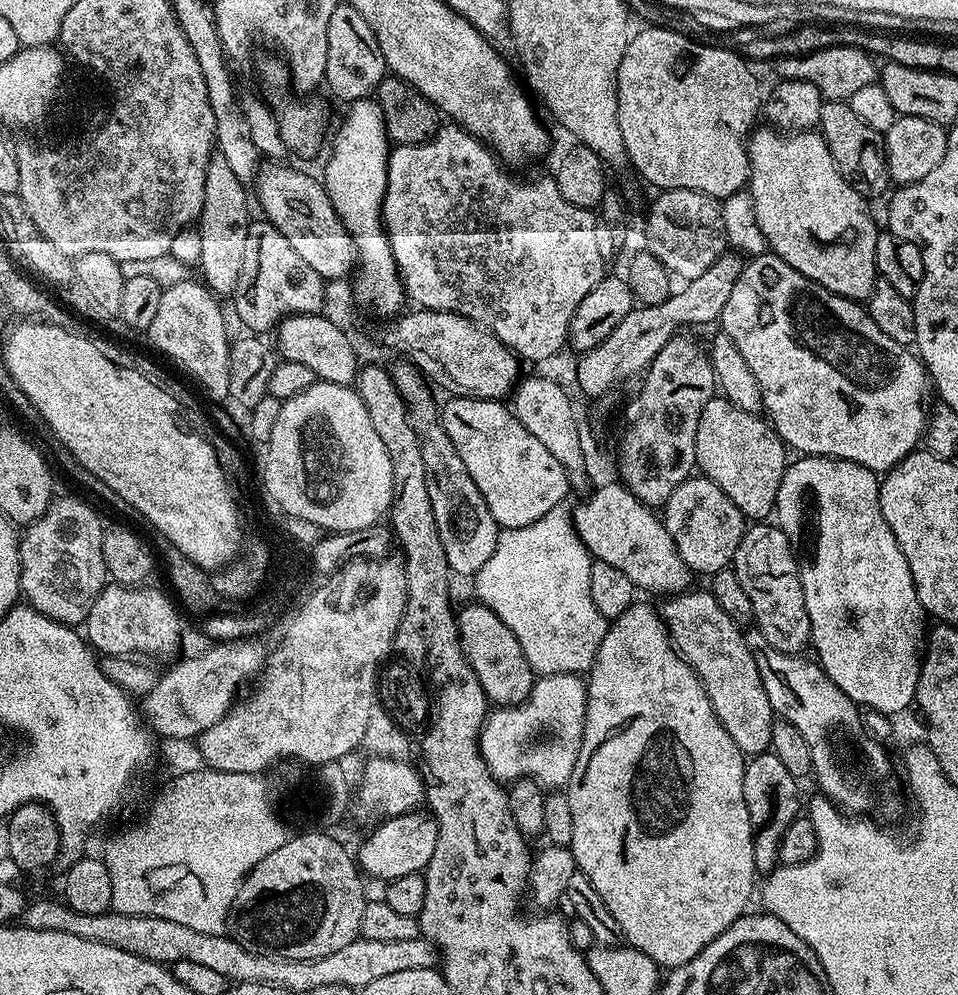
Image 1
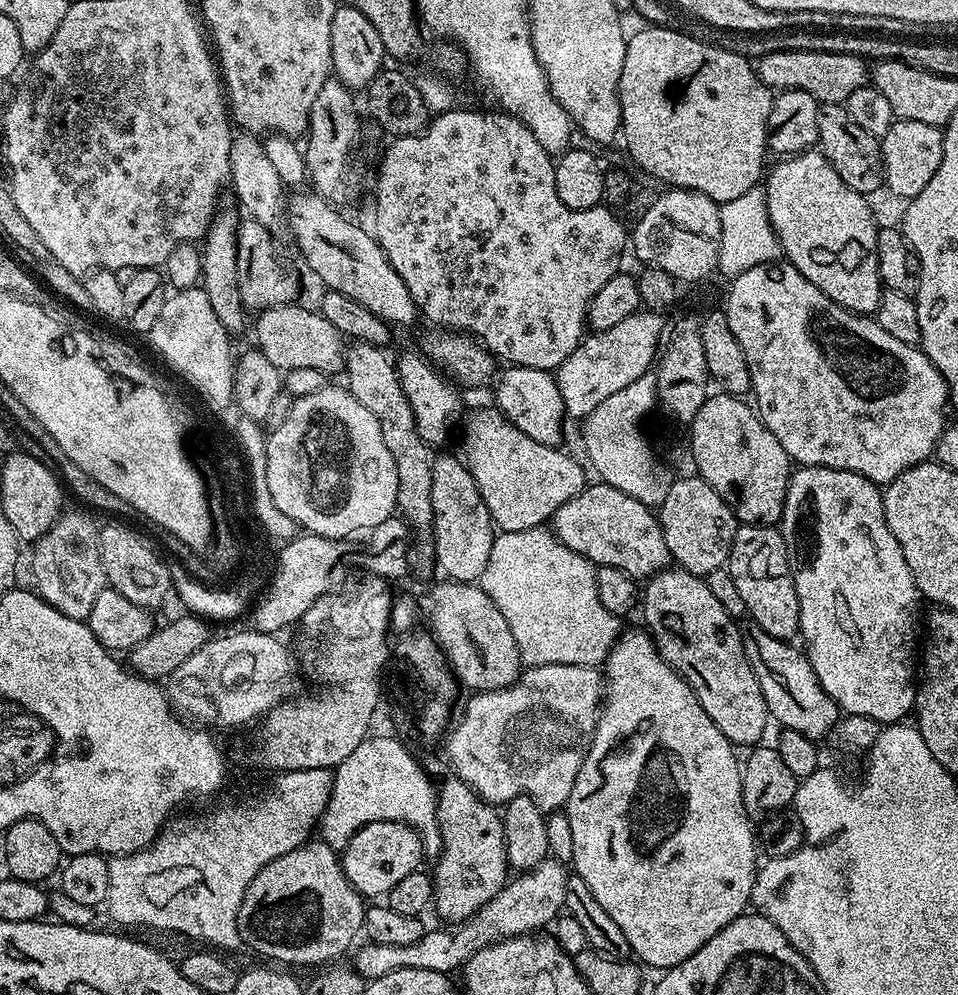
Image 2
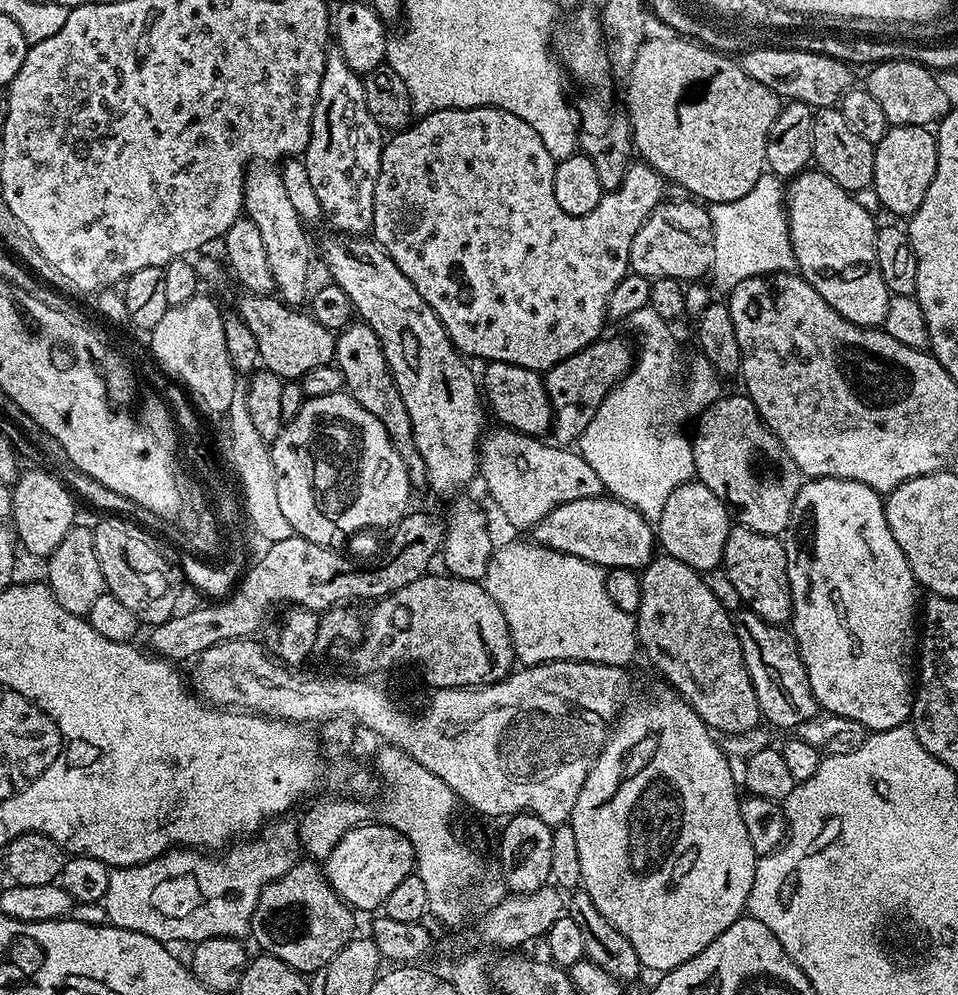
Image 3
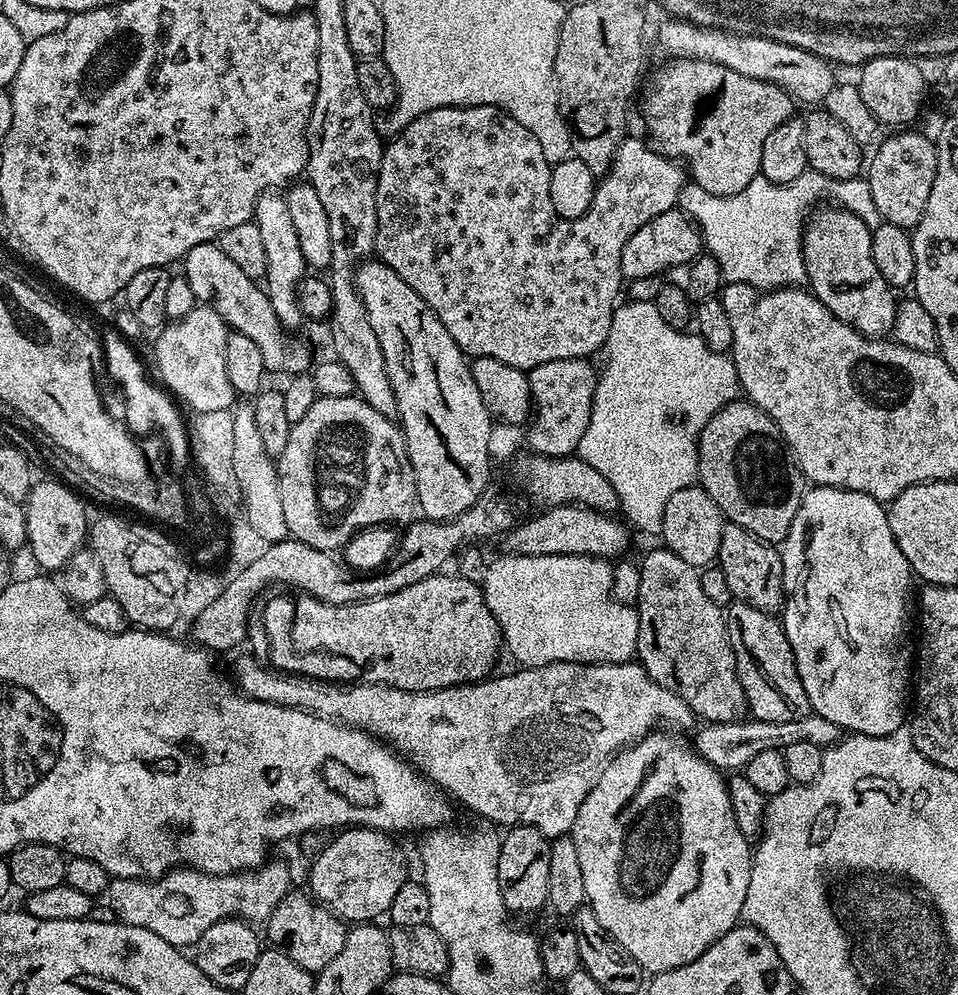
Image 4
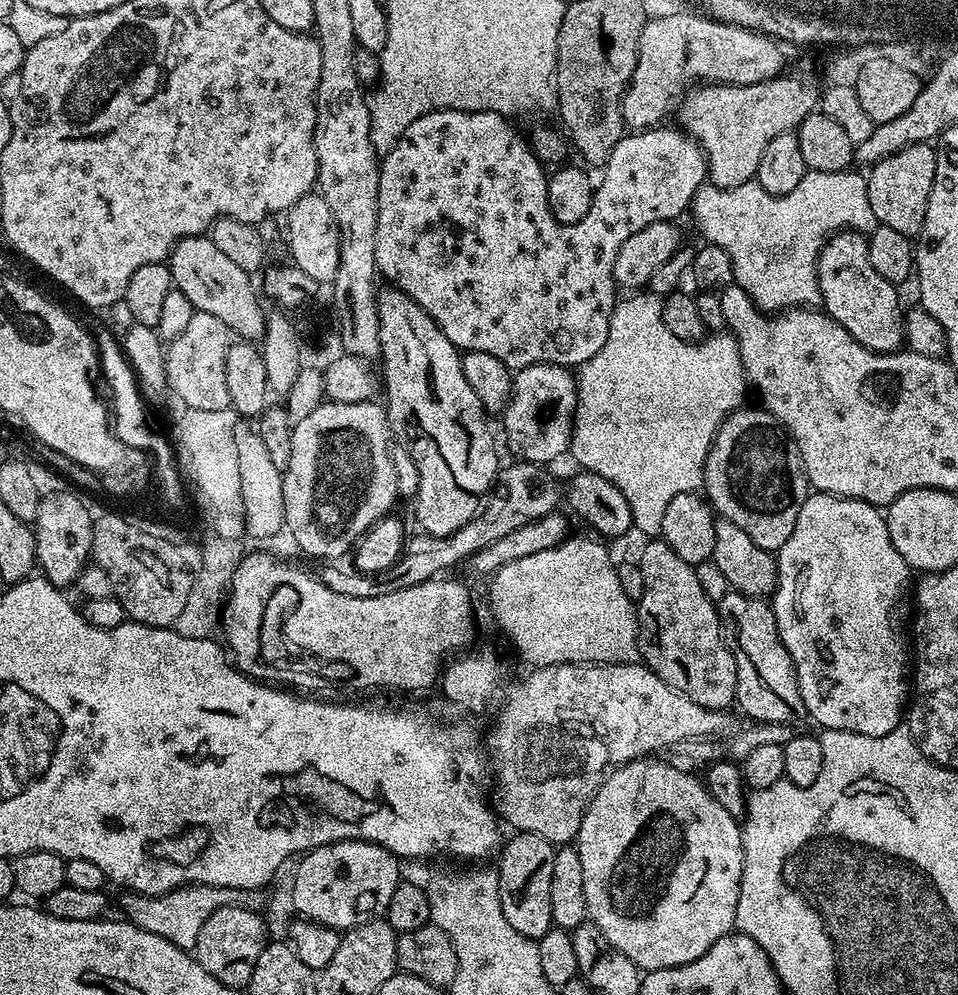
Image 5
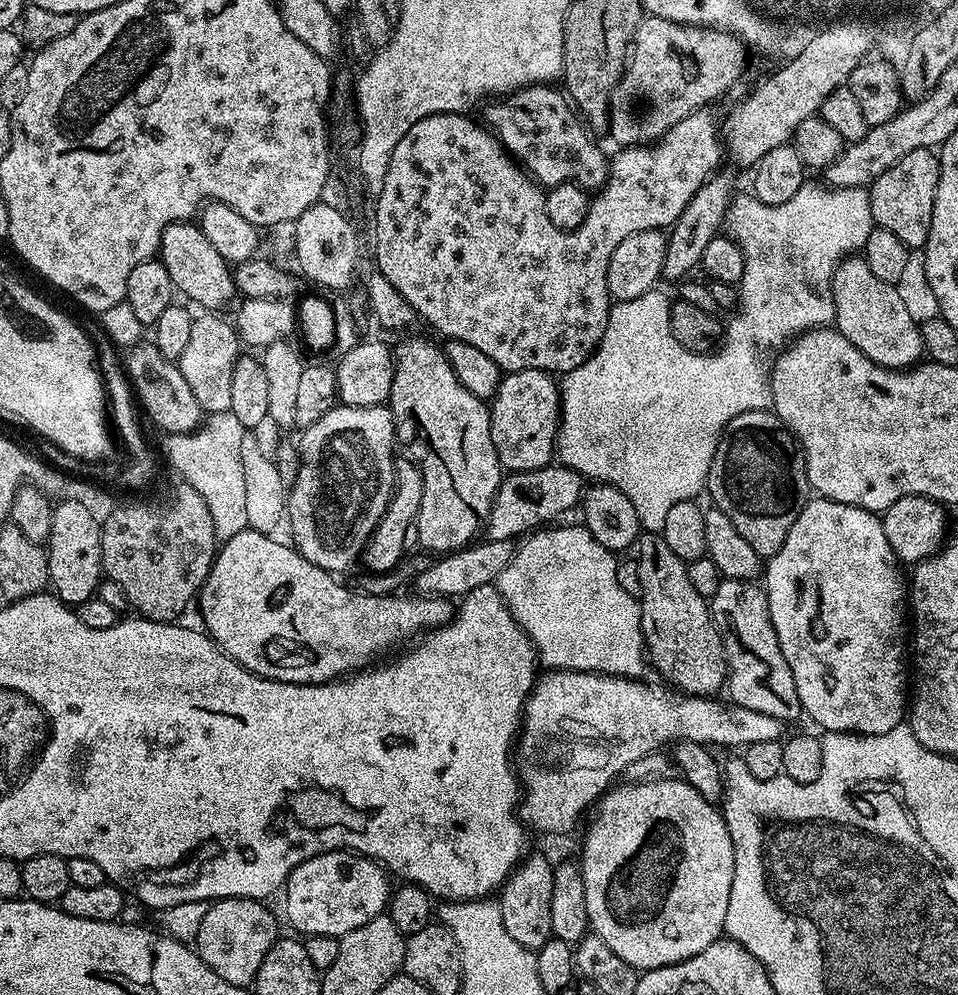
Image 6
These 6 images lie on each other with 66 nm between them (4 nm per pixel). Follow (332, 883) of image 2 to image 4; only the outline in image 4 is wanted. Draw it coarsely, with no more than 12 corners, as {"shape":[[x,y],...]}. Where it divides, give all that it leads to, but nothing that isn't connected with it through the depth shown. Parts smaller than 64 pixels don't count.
{"shape":[[307,891],[268,916],[269,945],[318,973],[342,950],[345,921]]}

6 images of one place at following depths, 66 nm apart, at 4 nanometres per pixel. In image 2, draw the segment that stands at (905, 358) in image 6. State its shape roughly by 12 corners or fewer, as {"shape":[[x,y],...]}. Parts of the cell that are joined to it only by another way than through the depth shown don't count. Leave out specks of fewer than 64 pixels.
{"shape":[[819,150],[762,187],[783,259],[875,313],[878,223]]}

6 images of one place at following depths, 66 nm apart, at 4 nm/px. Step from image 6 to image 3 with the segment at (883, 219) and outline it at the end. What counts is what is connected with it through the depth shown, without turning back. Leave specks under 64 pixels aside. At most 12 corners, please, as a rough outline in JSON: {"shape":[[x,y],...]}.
{"shape":[[898,124],[874,146],[870,187],[910,218],[936,177],[931,127]]}

